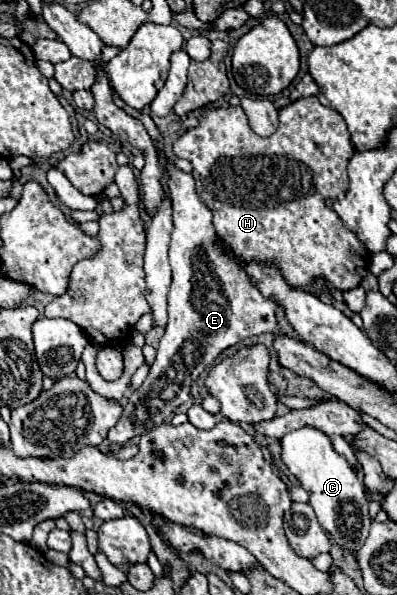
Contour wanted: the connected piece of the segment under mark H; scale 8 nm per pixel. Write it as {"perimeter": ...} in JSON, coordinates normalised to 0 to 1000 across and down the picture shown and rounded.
{"perimeter":[[[798,161],[743,168],[703,185],[703,215],[688,229],[647,229],[622,205],[607,178],[531,182],[501,198],[496,215],[476,215],[436,239],[436,255],[486,276],[486,299],[501,336],[531,353],[547,393],[572,403],[617,437],[662,437],[713,454],[733,481],[773,484],[793,464],[824,467],[829,481],[884,487],[909,477],[929,454],[935,427],[854,376],[854,363],[819,346],[824,333],[859,333],[874,319],[874,276],[894,259],[869,202],[819,182]]]}

